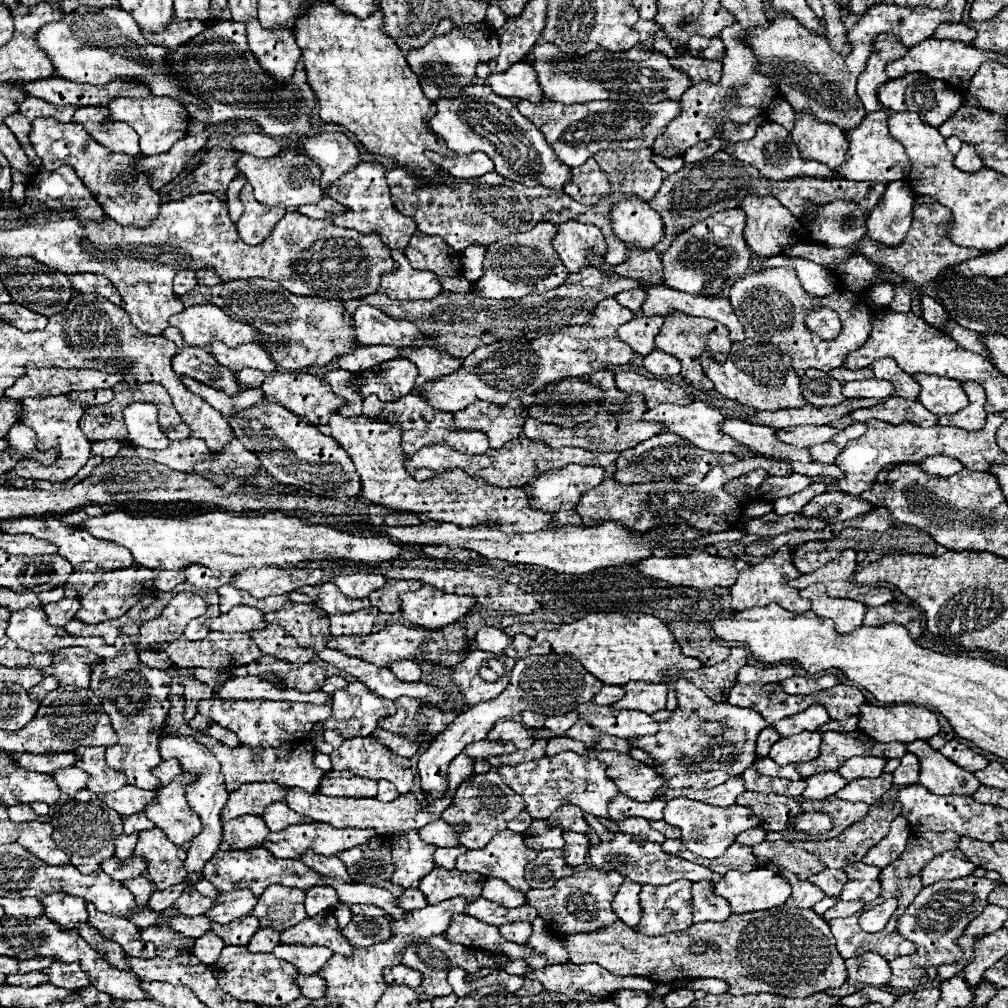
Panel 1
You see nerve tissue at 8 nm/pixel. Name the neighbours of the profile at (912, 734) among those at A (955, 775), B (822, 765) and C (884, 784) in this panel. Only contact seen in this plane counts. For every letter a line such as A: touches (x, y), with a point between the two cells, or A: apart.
A: touches (916, 740)
B: touches (878, 740)
C: apart

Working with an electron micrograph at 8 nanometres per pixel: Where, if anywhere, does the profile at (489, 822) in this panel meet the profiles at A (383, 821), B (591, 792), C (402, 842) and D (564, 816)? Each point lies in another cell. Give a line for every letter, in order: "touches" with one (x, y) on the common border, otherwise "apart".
A: touches (447, 807)
B: touches (512, 788)
C: apart
D: apart

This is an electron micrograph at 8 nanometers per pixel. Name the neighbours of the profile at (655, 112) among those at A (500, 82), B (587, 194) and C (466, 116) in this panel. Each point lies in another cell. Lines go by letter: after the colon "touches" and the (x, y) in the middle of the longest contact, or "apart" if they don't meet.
A: touches (530, 101)
B: touches (583, 163)
C: touches (541, 134)

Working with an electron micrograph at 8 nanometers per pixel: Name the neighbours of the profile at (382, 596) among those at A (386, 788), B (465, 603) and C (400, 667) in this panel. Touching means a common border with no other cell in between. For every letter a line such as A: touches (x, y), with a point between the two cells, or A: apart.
A: apart
B: touches (406, 592)
C: apart

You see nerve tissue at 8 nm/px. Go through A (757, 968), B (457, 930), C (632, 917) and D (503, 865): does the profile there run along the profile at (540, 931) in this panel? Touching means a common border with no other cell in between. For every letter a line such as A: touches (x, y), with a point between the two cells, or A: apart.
A: touches (566, 949)
B: touches (529, 948)
C: apart
D: apart

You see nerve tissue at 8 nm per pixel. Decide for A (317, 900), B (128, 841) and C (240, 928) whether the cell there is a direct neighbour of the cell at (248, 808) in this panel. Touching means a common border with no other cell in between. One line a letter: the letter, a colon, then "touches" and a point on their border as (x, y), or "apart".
A: apart
B: apart
C: apart

